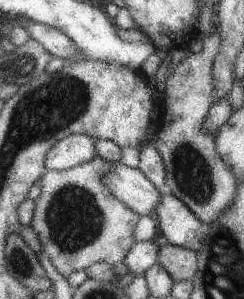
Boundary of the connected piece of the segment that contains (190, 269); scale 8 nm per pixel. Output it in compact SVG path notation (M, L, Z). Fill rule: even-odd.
M168 244L159 248L159 263L174 282L191 280L198 268L198 255L185 247Z

